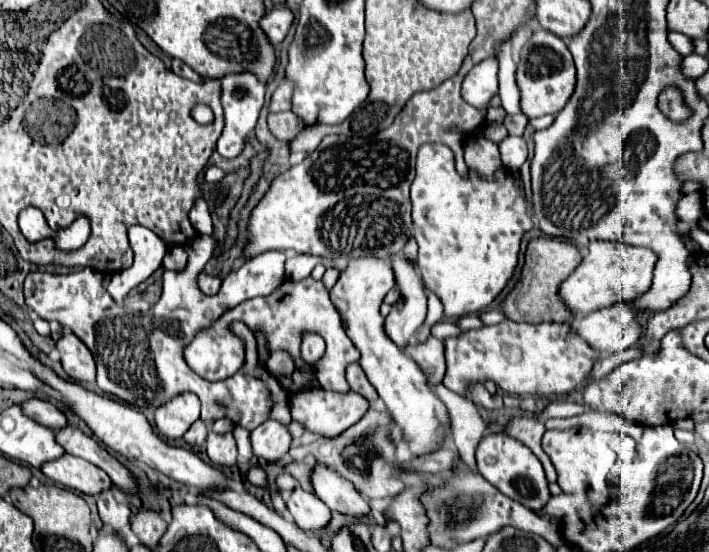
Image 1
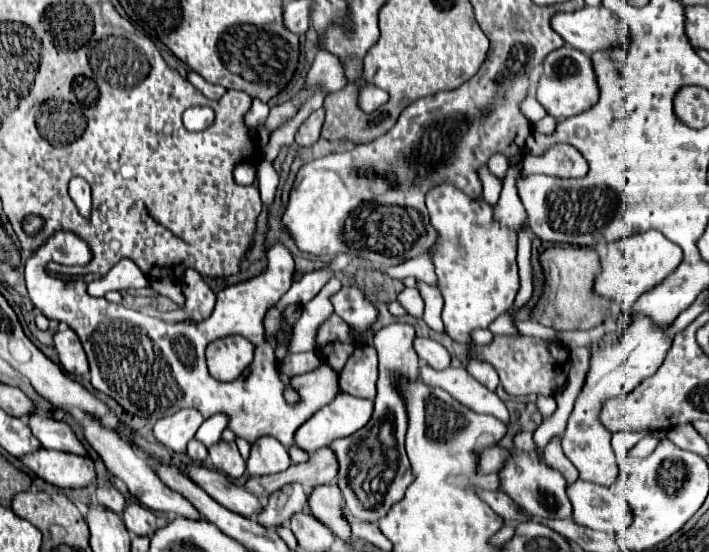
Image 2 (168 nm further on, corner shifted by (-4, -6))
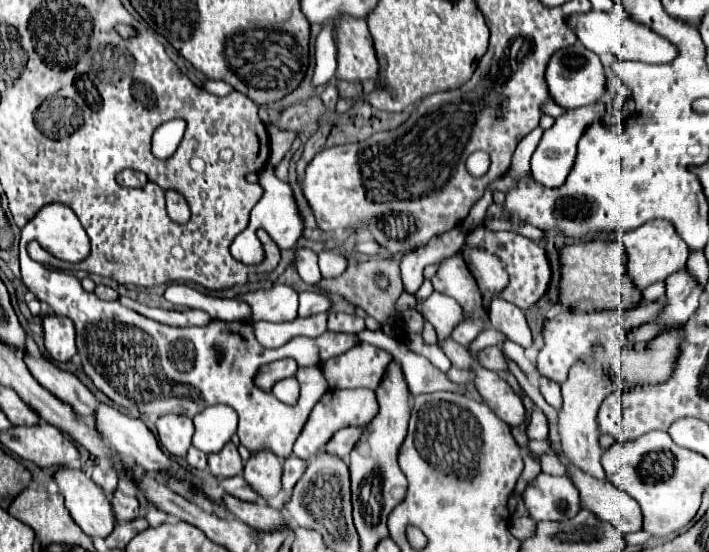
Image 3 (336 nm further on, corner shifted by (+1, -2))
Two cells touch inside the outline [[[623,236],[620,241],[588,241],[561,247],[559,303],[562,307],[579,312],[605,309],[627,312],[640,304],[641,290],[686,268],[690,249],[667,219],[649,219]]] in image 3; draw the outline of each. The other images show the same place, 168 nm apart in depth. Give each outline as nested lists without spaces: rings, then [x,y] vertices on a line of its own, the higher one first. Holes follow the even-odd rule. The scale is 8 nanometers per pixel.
[[[649,219],[623,236],[621,244],[627,251],[627,271],[638,289],[645,290],[648,286],[665,281],[670,275],[676,274],[676,271],[686,268],[688,256],[691,255],[690,249],[673,223],[667,219]]]
[[[588,241],[562,246],[559,251],[561,281],[559,303],[562,307],[579,312],[605,309],[623,310],[637,307],[642,292],[627,271],[627,251],[620,241]]]

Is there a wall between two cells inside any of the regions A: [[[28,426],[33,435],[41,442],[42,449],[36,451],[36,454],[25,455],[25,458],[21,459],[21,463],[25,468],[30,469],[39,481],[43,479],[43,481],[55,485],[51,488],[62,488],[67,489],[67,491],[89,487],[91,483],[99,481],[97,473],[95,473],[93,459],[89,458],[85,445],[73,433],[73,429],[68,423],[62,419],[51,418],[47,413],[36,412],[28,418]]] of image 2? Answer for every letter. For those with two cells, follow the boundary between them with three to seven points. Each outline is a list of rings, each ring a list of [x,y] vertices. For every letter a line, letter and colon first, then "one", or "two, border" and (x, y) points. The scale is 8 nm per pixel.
A: two, border (42, 448), (61, 450), (88, 458)

